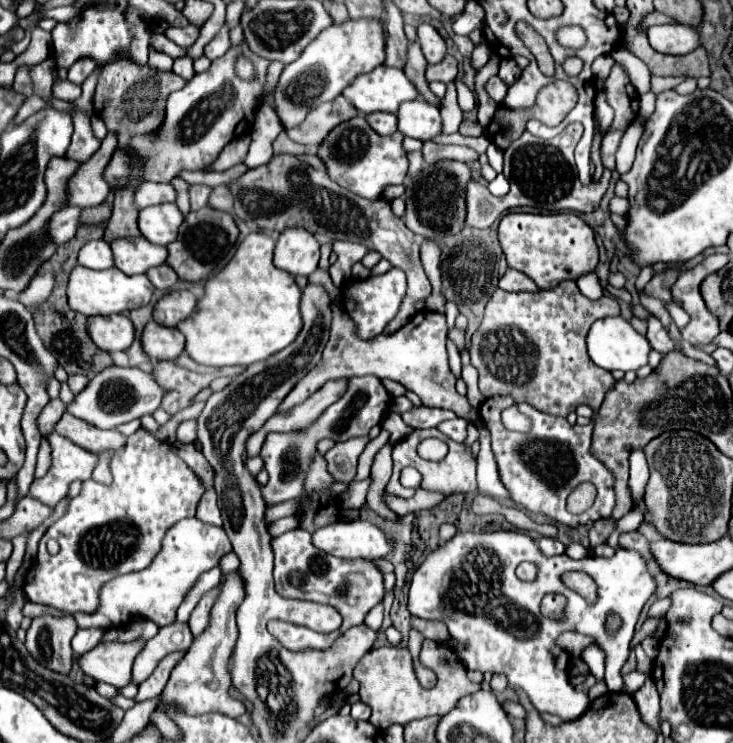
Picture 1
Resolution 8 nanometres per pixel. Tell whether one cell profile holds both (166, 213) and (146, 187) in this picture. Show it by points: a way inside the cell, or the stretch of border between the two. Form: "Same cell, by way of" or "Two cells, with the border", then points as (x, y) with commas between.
Two cells, with the border (138, 213), (140, 211), (143, 211), (145, 208), (156, 206), (157, 204), (164, 204), (167, 202), (174, 203)

